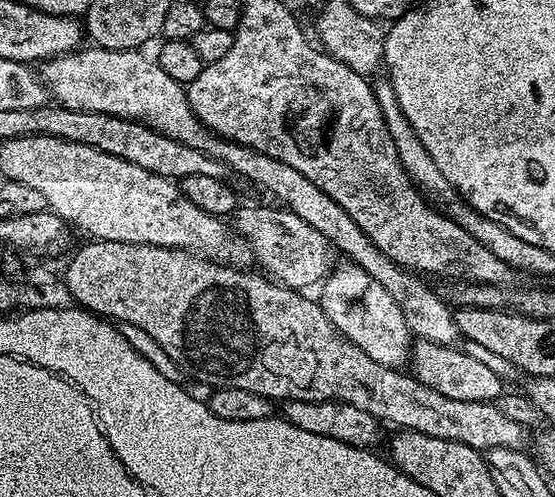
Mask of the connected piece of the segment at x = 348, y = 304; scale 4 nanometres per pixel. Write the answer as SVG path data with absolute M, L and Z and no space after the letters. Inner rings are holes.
M338 265L319 286L319 301L323 312L341 333L341 337L367 352L375 364L404 367L411 358L411 335L399 304L391 300L387 288L383 288L375 276L369 276L358 266L345 265Z

